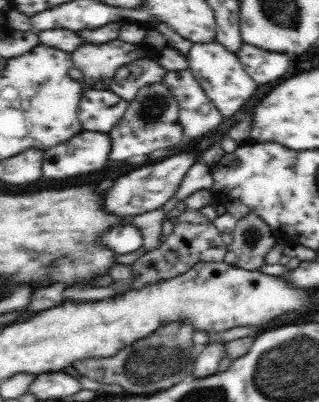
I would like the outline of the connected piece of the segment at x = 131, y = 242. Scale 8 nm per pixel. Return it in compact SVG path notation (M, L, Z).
M134 222L112 226L100 237L100 246L105 246L106 249L111 249L118 255L138 251L142 245L142 232Z

